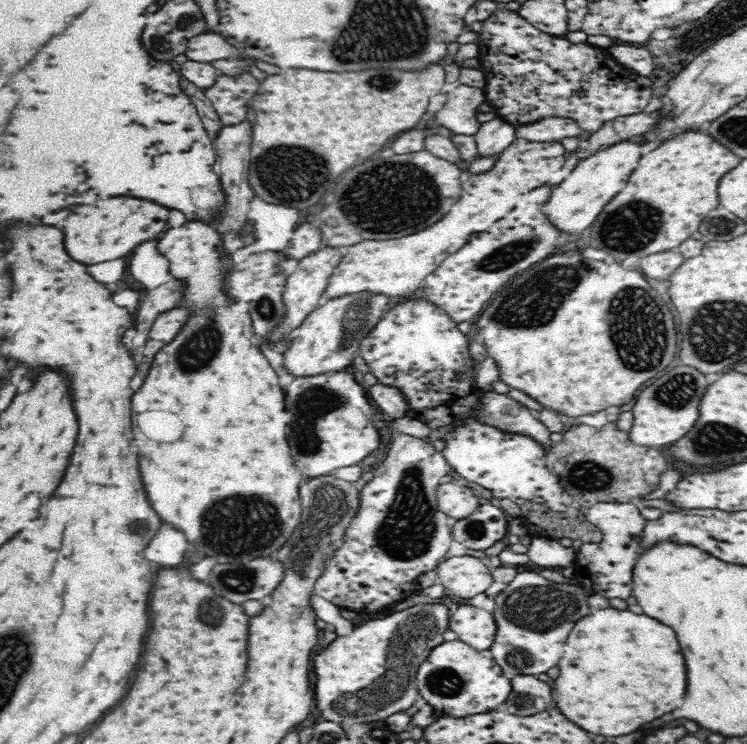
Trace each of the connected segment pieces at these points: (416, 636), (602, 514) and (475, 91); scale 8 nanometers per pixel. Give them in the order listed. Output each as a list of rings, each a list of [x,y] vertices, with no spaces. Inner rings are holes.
[[[442,603],[434,606],[418,604],[418,606],[387,615],[385,618],[373,619],[355,627],[347,635],[338,636],[312,662],[314,676],[316,676],[316,686],[314,686],[316,708],[320,710],[324,720],[350,727],[356,724],[383,721],[390,714],[410,708],[420,695],[416,684],[419,666],[427,659],[432,648],[445,641],[442,632],[448,628],[448,609]]]
[[[600,502],[590,506],[585,515],[602,531],[603,537],[598,543],[584,543],[576,550],[573,568],[578,586],[608,599],[628,598],[633,591],[634,562],[641,556],[639,538],[647,519],[633,503]]]
[[[460,83],[447,97],[446,105],[434,118],[454,134],[473,135],[480,124],[475,116],[478,106],[487,100],[485,90]]]

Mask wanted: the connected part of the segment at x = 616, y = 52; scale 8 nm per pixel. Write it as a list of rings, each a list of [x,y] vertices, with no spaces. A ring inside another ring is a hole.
[[[611,45],[605,49],[607,54],[616,64],[626,70],[631,70],[640,76],[650,76],[654,70],[652,55],[644,49],[644,45],[634,47],[632,45]]]

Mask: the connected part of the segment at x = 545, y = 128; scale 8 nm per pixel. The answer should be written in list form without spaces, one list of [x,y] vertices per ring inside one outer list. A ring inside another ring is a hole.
[[[554,115],[517,127],[516,137],[524,137],[530,141],[560,141],[564,136],[578,136],[581,131],[576,120]]]

